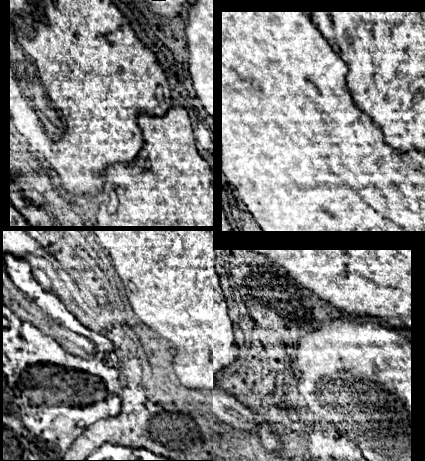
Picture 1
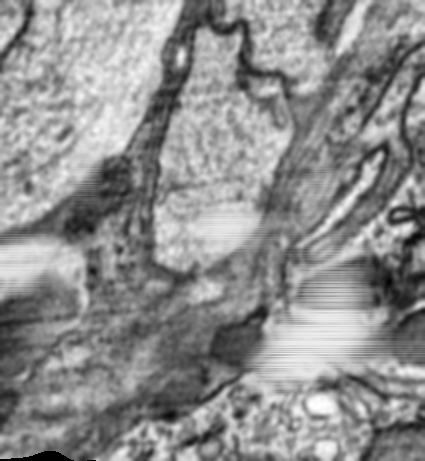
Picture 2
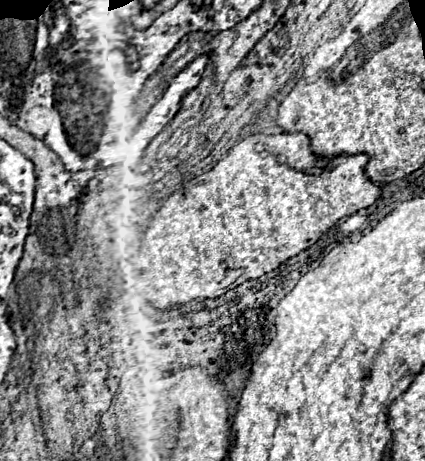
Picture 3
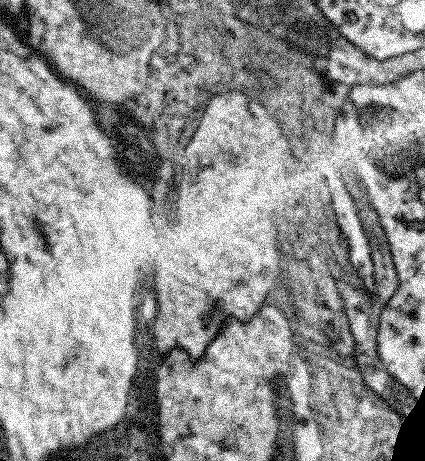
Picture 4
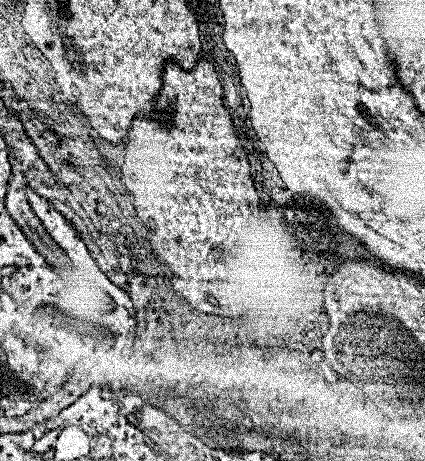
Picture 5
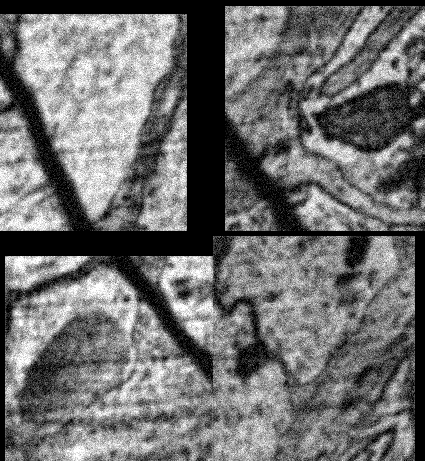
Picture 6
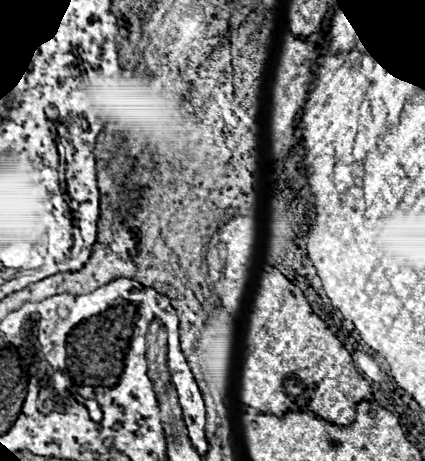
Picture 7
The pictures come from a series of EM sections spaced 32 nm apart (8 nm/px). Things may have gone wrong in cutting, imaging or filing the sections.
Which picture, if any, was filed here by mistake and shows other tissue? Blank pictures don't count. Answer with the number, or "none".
none

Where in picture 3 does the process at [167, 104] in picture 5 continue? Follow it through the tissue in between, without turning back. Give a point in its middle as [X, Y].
[256, 209]

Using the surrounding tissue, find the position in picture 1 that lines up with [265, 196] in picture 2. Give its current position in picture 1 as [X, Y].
[129, 286]

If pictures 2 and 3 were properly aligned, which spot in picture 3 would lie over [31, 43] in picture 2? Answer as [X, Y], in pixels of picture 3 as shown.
[408, 363]

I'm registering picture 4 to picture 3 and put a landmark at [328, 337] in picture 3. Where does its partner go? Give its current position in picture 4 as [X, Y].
[89, 212]

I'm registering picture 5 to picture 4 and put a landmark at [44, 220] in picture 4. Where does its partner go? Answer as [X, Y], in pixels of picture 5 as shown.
[374, 133]

